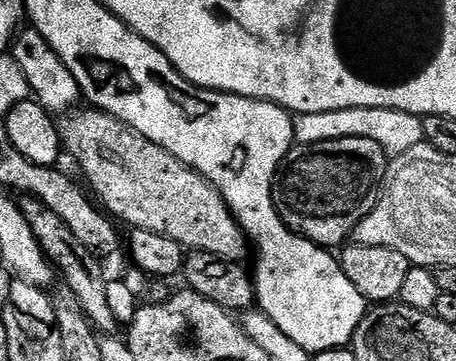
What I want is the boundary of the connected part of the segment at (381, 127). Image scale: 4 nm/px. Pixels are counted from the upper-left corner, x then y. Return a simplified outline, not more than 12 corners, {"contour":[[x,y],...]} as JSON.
{"contour":[[351,107],[296,115],[297,144],[378,141],[390,157],[424,142],[424,120],[398,109]]}

